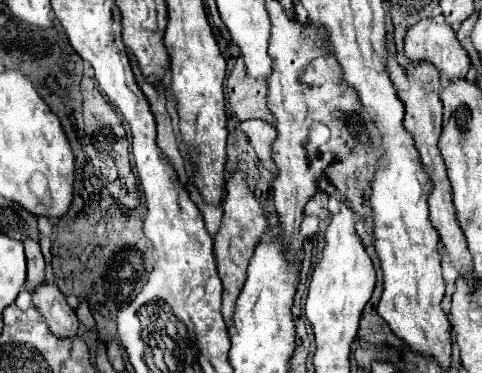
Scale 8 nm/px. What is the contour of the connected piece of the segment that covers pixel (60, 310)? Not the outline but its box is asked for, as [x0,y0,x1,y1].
[32,283,78,337]

